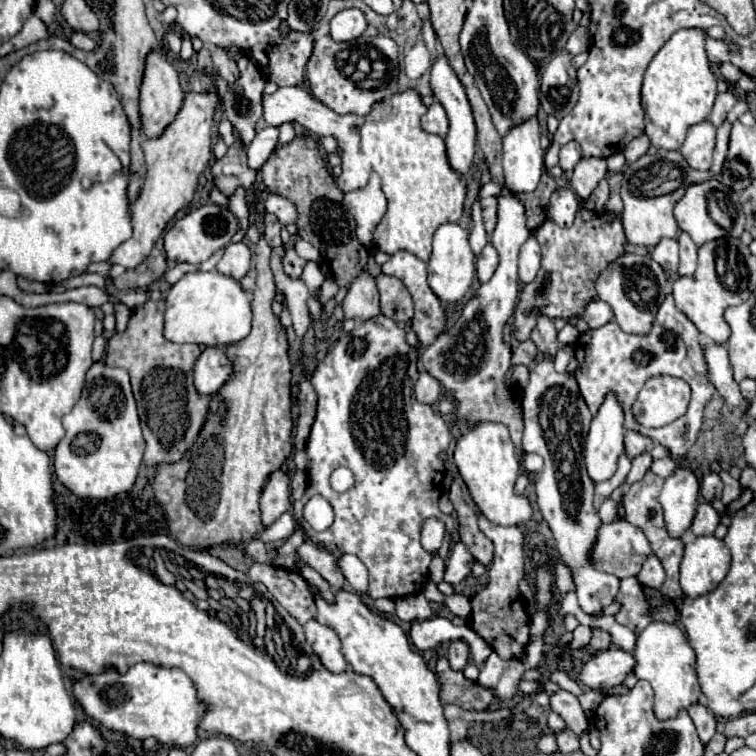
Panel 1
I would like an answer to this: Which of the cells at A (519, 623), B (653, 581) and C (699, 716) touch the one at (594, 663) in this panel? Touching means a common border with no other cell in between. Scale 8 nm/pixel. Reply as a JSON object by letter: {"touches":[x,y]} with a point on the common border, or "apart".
{"A":"apart","B":"apart","C":"apart"}

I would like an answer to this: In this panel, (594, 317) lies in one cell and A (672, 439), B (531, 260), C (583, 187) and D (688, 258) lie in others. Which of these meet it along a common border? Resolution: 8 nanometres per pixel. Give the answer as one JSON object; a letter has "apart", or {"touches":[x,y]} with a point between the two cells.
{"A":{"touches":[602,325]},"B":"apart","C":"apart","D":"apart"}

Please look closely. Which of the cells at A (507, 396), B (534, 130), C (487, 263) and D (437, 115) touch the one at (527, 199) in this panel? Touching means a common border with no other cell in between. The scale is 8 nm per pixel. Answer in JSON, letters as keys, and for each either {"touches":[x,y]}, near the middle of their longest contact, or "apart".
{"A":{"touches":[525,212]},"B":{"touches":[535,188]},"C":"apart","D":"apart"}

